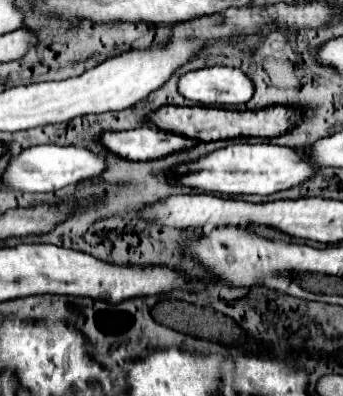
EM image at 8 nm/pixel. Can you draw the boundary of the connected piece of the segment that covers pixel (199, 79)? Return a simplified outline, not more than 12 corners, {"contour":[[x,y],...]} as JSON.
{"contour":[[237,68],[183,74],[179,94],[199,106],[245,104],[253,84]]}

